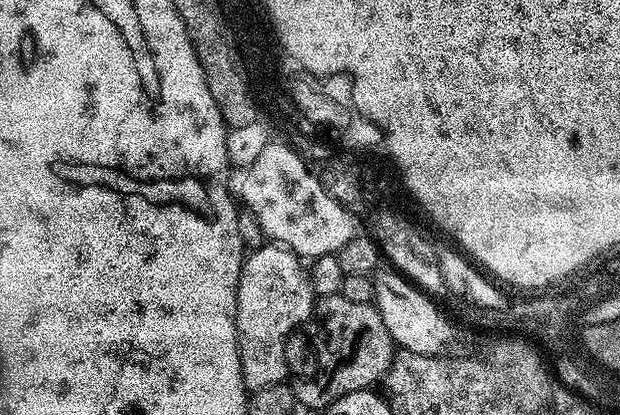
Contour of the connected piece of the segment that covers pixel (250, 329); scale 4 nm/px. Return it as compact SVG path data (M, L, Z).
M265 243L254 248L242 260L239 287L237 288L237 351L241 354L241 374L246 390L271 389L286 380L289 373L289 357L285 354L285 344L293 329L313 317L315 294L309 283L307 269L302 258L286 249L284 245Z

